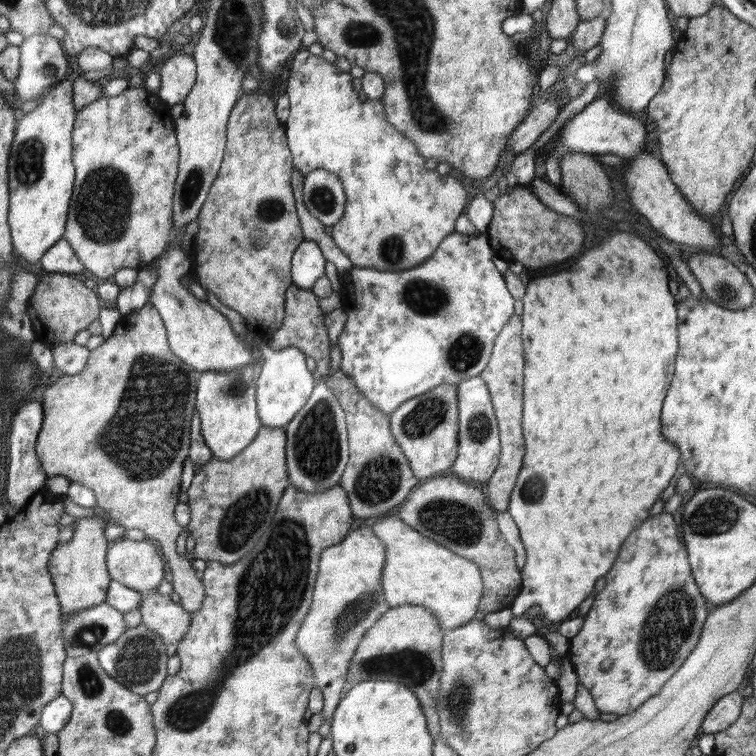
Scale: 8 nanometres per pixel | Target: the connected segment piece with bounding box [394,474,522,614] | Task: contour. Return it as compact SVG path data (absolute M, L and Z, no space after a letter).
M445 474L434 477L432 480L420 482L400 505L400 510L394 512L400 520L403 520L410 528L420 534L446 546L448 550L470 559L480 569L483 580L482 596L478 605L480 612L496 612L508 608L519 593L522 584L521 571L515 563L516 553L512 546L500 533L496 522L496 512L487 502L485 494L479 484L466 482L458 477L450 477Z

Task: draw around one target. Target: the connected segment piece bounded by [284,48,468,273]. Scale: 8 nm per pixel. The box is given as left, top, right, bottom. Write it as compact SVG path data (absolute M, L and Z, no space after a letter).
M302 48L294 55L292 64L290 64L290 72L288 72L288 80L286 80L286 96L290 100L290 115L284 123L293 169L296 169L298 173L302 173L302 176L308 175L312 170L323 169L334 174L340 180L346 195L346 205L344 215L332 226L331 237L338 246L340 253L346 254L352 261L353 266L360 268L372 267L376 270L392 273L398 270L411 269L412 266L416 267L422 264L440 246L446 236L455 232L456 219L463 214L464 208L467 208L466 202L468 200L466 198L468 198L468 192L456 178L452 178L448 174L441 176L436 170L430 171L424 168L425 160L418 153L414 143L387 121L382 101L366 99L365 102L362 102L362 100L359 100L357 92L352 87L352 80L353 76L350 73L339 71L335 64L326 61L320 55L309 53L306 48Z

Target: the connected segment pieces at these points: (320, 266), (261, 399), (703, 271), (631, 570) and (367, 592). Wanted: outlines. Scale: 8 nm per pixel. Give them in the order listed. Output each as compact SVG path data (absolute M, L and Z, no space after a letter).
M304 239L294 251L291 260L292 283L300 288L312 289L315 282L326 275L326 262L317 242Z
M266 342L260 343L257 351L264 357L262 371L256 382L258 417L262 426L285 427L307 403L315 387L312 372L306 367L306 355L295 346L274 350Z
M711 252L707 254L694 254L687 258L688 266L694 274L694 278L698 280L698 284L702 287L703 294L712 302L715 302L722 308L730 311L740 311L749 308L755 303L755 292L746 274L741 272L733 262L730 262L722 254L714 255Z
M664 511L658 516L652 516L626 538L618 556L620 560L616 560L612 572L606 574L606 586L602 588L602 592L598 592L594 604L585 616L582 630L569 639L570 648L566 656L574 666L579 684L590 692L601 713L630 714L642 703L656 696L700 640L708 616L706 601L694 584L686 558L687 550L685 544L678 539L678 530L672 515Z
M370 527L350 530L342 542L325 548L321 554L312 606L294 641L302 658L308 660L315 676L315 687L323 695L325 713L310 717L307 724L310 732L318 732L324 720L331 722L342 699L348 666L360 640L391 607L385 599L381 579L386 562L385 546Z

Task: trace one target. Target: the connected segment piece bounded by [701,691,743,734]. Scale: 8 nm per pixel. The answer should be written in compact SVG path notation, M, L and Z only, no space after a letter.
M737 691L722 696L710 709L708 718L702 721L702 732L716 734L734 724L741 713L742 698L743 694Z

